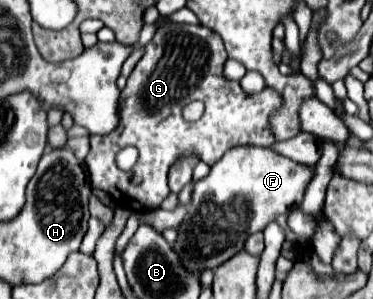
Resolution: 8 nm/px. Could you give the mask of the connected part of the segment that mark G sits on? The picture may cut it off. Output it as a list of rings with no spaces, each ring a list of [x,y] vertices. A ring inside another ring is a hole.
[[[159,19],[161,27],[157,29],[151,43],[147,43],[145,55],[135,67],[135,73],[129,75],[125,89],[119,97],[119,125],[109,135],[91,135],[91,149],[85,157],[85,169],[89,173],[91,187],[103,189],[109,193],[115,205],[129,207],[133,211],[149,211],[159,209],[163,199],[169,195],[167,187],[167,171],[169,167],[187,153],[197,153],[201,161],[207,161],[207,165],[217,163],[225,151],[237,145],[273,145],[273,131],[269,127],[269,117],[281,109],[281,95],[265,87],[257,95],[243,93],[239,81],[227,81],[223,77],[223,65],[225,65],[225,47],[221,37],[217,35],[217,51],[215,51],[215,33],[203,25],[171,25],[163,23]],[[191,101],[203,101],[205,113],[199,121],[187,123],[183,119],[183,107]],[[133,145],[139,152],[137,165],[131,171],[121,171],[115,163],[115,155],[123,149]]]

